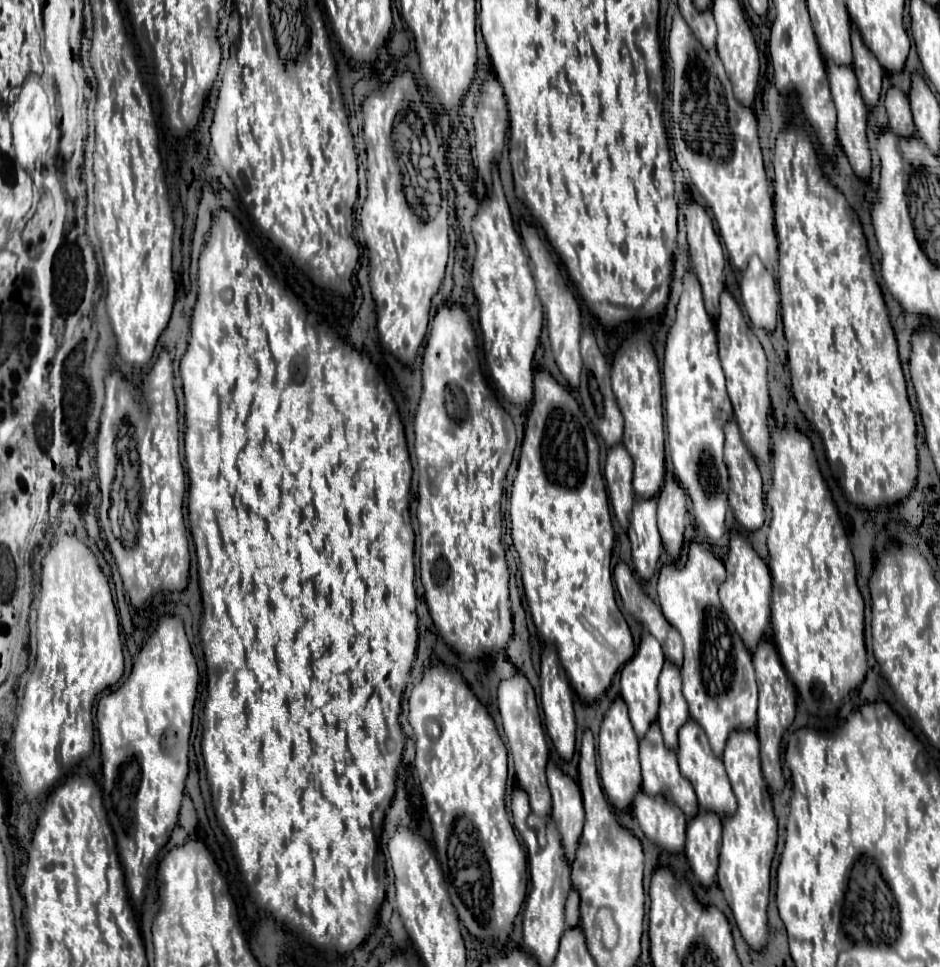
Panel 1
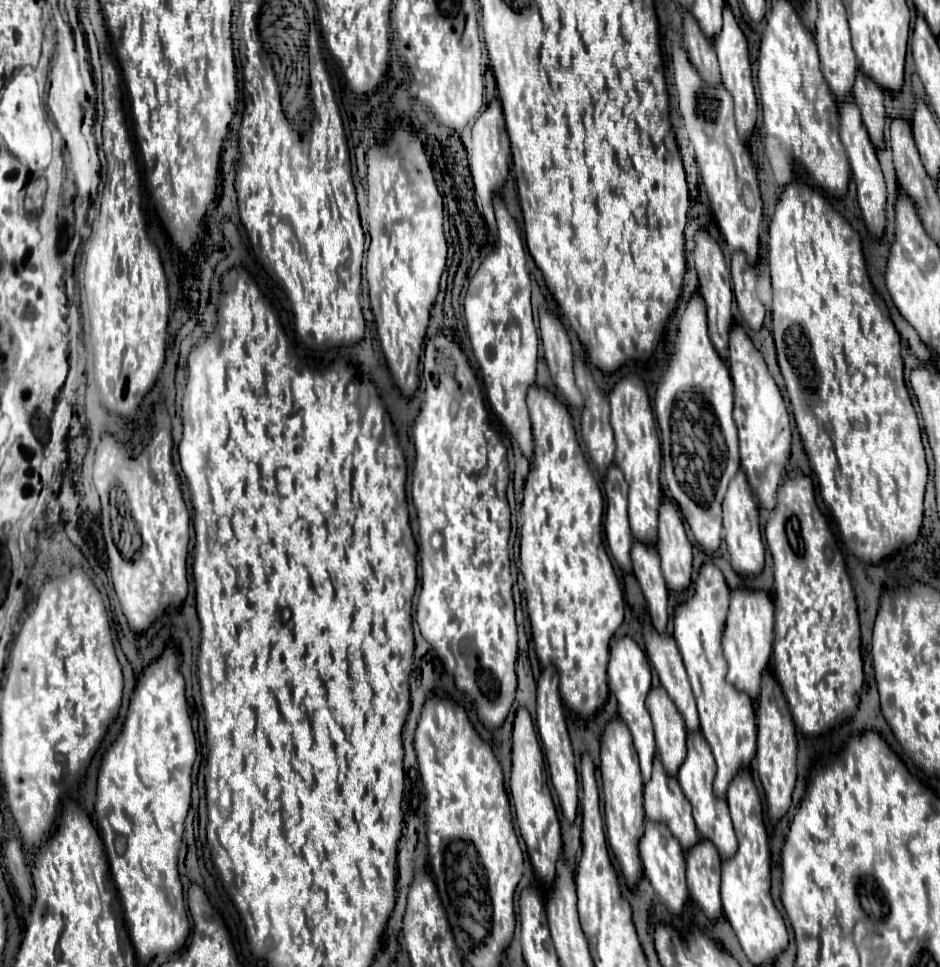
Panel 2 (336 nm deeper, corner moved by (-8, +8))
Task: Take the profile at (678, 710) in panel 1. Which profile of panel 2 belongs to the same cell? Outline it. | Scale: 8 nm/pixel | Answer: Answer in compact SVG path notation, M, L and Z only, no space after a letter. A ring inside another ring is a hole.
M655 687L649 693L647 709L653 719L657 751L665 765L665 771L669 775L677 775L685 759L685 739L687 739L685 721L663 687Z

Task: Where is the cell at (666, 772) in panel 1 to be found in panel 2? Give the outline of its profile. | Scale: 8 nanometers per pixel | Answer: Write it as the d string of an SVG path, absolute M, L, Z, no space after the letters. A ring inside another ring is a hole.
M659 755L653 763L651 781L645 783L645 817L651 821L663 821L671 827L671 833L679 839L683 849L693 847L699 841L699 833L691 815L691 803L683 795L679 781L667 775Z

